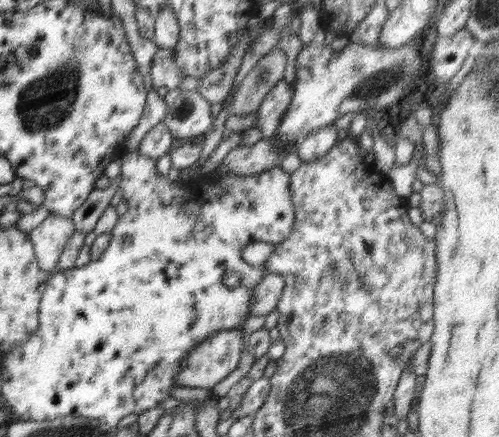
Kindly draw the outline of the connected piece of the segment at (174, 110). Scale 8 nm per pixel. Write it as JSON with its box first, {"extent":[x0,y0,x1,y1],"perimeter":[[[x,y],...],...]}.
{"extent":[164,89,212,142],"perimeter":[[[174,89],[164,98],[166,129],[174,139],[181,142],[204,134],[212,125],[212,104],[208,103],[198,91]]]}

